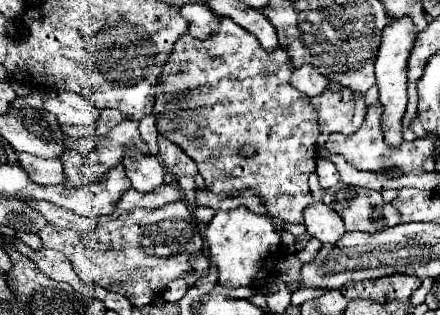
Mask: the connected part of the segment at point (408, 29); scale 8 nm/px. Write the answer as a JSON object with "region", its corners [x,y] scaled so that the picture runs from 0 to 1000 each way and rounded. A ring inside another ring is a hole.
{"region":[[[932,57],[886,63],[886,76],[868,102],[868,140],[855,184],[855,267],[864,279],[864,330],[868,330],[868,406],[877,432],[877,457],[886,470],[905,470],[914,438],[914,368],[923,356],[927,298],[923,298],[923,197],[932,178],[932,159],[941,146],[945,102]]]}

